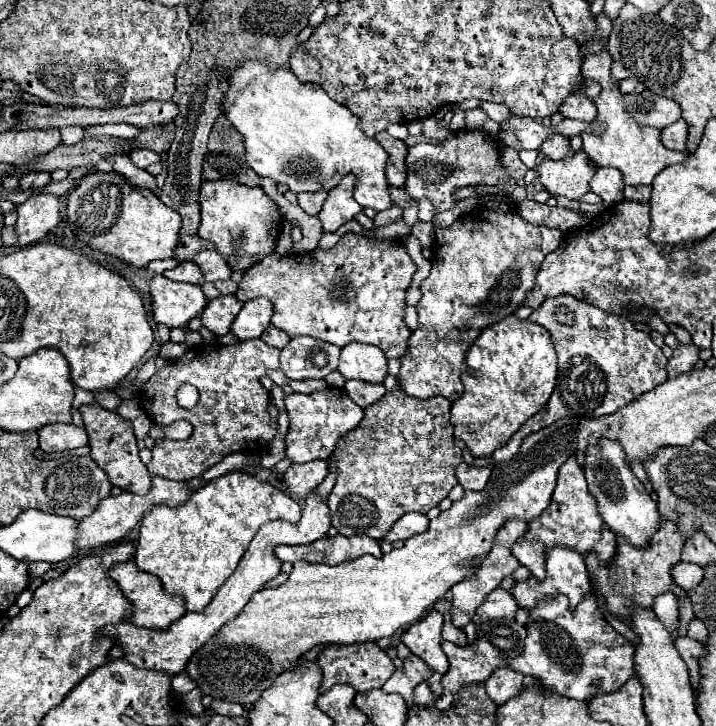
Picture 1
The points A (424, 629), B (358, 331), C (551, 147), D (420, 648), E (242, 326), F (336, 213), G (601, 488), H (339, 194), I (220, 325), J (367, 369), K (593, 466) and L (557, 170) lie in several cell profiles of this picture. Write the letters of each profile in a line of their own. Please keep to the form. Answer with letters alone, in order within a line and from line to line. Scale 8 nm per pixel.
A D
B
C
E
F H
G K
I
J
L

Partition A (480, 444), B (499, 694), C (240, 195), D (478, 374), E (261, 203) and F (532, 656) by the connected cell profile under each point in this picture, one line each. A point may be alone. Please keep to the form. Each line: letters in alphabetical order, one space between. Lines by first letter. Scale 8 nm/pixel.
A D
B
C E
F

